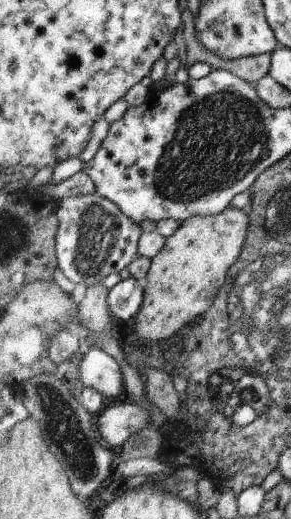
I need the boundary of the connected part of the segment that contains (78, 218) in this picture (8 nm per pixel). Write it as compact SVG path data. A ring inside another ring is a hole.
M91 193L59 199L58 217L60 220L59 233L56 240L56 253L59 266L72 283L83 283L86 287L99 284L111 273L120 273L134 259L139 250L138 237L140 225L123 212L115 202L102 197L99 193Z

